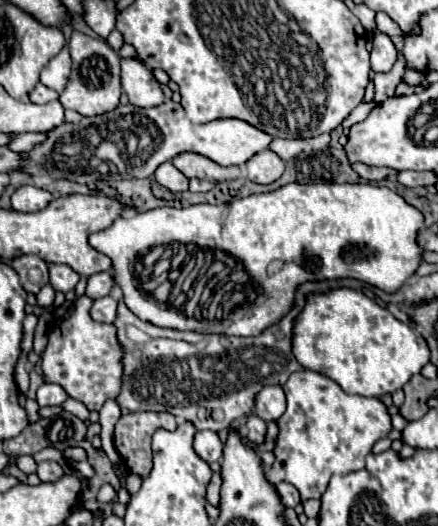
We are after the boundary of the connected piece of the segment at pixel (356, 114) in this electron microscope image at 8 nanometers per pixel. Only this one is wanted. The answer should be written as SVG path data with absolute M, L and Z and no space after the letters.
M361 103L361 105L357 105L353 111L351 111L351 115L343 121L343 127L351 127L351 125L355 125L355 123L359 123L359 121L363 121L369 113L371 113L371 109L375 107L377 103Z

